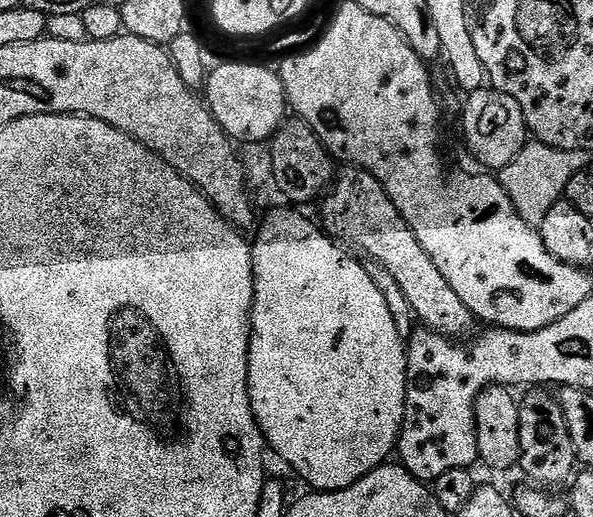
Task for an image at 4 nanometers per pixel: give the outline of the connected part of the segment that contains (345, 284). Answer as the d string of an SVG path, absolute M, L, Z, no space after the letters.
M284 206L272 212L259 225L260 233L252 244L252 269L254 270L254 302L252 303L252 337L248 347L248 393L254 418L262 430L267 447L272 448L301 476L308 480L309 489L317 492L337 492L354 486L366 474L380 467L397 451L400 442L400 428L404 425L404 407L408 389L408 353L405 337L400 335L382 298L382 290L374 286L374 278L367 267L363 268L356 260L344 260L345 249L324 230L315 220L307 220L303 211L292 206Z

